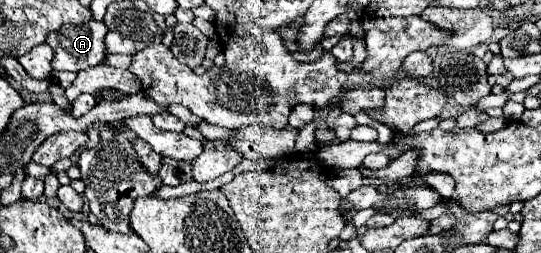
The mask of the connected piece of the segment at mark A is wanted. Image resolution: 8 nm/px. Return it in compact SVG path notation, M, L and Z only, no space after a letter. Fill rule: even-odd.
M87 20L81 24L65 24L59 30L53 30L47 36L47 44L55 50L53 58L53 70L69 70L69 72L81 72L91 66L97 66L105 60L105 38L107 26L97 20Z

